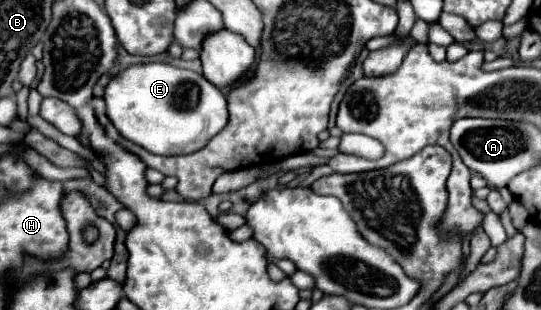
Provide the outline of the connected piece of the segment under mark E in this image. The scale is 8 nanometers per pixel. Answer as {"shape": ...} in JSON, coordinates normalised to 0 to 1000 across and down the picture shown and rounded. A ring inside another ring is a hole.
{"shape":[[[311,203],[244,210],[222,229],[192,294],[211,410],[251,468],[292,500],[340,500],[373,481],[421,397],[418,313],[370,235]]]}

